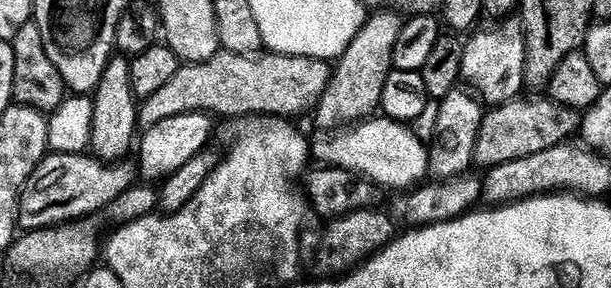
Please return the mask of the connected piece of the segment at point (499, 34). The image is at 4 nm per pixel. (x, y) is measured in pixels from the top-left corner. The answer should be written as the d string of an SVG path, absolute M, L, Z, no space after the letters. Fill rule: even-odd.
M490 27L487 31L482 30L475 30L465 40L462 79L471 83L469 86L476 92L477 98L486 105L507 103L519 98L523 94L522 86L527 86L528 83L525 34L518 29L513 31L510 27Z

